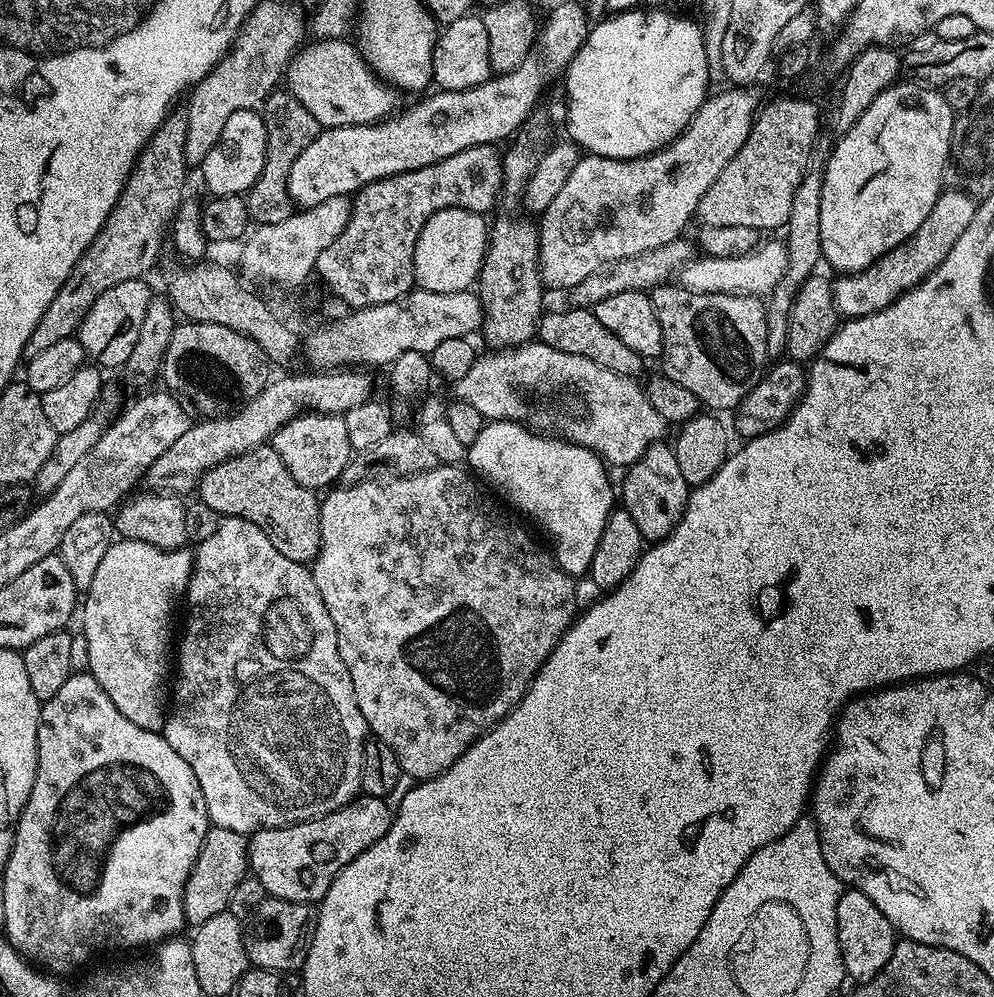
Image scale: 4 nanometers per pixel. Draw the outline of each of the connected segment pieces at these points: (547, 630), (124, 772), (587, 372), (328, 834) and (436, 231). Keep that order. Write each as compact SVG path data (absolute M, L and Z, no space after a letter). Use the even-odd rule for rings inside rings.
M441 464L440 467L434 470L426 470L413 476L396 476L395 478L391 478L392 480L375 480L376 478L369 478L367 480L361 480L359 484L336 486L327 493L327 495L329 494L328 497L323 497L320 500L320 552L310 565L310 571L314 578L314 586L318 586L318 594L322 594L322 602L326 602L326 610L330 610L330 618L334 622L334 630L338 634L338 654L342 654L342 662L346 662L346 670L350 670L350 682L354 682L354 698L358 698L358 710L362 710L362 718L366 718L369 733L375 739L386 742L386 746L390 746L390 750L394 750L394 758L398 758L398 766L400 767L401 773L412 775L416 782L423 782L432 779L434 776L441 776L470 745L480 739L484 733L490 731L501 718L509 716L512 713L516 703L527 694L532 680L538 674L541 666L546 662L546 658L554 650L554 646L564 637L566 630L572 625L572 621L578 615L578 607L576 608L577 581L573 577L565 574L557 566L551 551L544 549L543 552L532 541L531 534L522 525L515 524L467 474L469 475L463 467Z
M73 672L70 678L66 678L66 683L58 689L58 694L54 694L54 698L43 701L40 710L40 721L38 722L38 766L36 767L34 786L32 787L30 798L22 810L20 821L16 824L14 846L10 852L10 858L6 862L6 866L2 870L2 882L6 886L6 918L2 922L3 935L8 937L8 943L25 960L31 962L33 965L39 966L48 974L64 974L60 972L72 972L75 968L82 967L91 958L92 952L106 947L107 944L113 944L116 948L144 948L147 944L156 946L169 938L179 937L183 933L180 931L186 928L184 918L184 883L190 878L190 870L202 850L202 842L206 838L209 827L210 821L208 811L206 810L206 798L202 798L202 786L198 786L198 778L194 778L194 770L190 770L190 762L185 762L182 754L178 754L178 750L174 750L174 746L170 746L170 742L166 742L166 738L160 732L142 730L142 726L134 726L134 722L130 722L130 718L123 716L118 710L118 706L114 706L114 702L110 702L106 690L102 690L102 686L98 686L98 682L92 677L91 672Z
M529 342L516 348L488 350L477 355L474 366L466 373L466 378L455 381L456 400L465 400L484 416L485 421L509 420L511 424L522 424L533 432L559 437L569 444L577 444L595 452L605 465L617 464L620 470L627 469L644 457L645 450L651 444L665 439L666 425L662 414L650 402L647 391L636 385L631 376L614 374L606 366L598 366L590 358L578 354L566 354L554 350L548 344Z
M357 795L346 806L316 820L288 824L285 828L260 828L248 842L248 867L273 900L319 905L337 874L358 854L390 830L394 812L384 798Z
M447 208L422 226L414 246L414 274L416 284L423 291L450 294L469 291L477 283L484 251L488 248L489 225L479 212L465 208Z

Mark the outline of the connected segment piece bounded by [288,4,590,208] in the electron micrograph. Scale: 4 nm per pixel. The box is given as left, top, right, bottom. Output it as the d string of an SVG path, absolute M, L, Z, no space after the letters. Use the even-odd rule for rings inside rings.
M560 4L545 20L543 17L538 28L538 52L540 48L540 64L544 68L532 68L533 61L526 59L514 70L499 73L495 78L489 78L473 88L449 92L433 91L433 96L425 95L420 98L425 100L410 105L405 112L397 111L386 120L377 120L375 124L351 124L345 128L323 129L314 138L314 142L310 142L306 150L302 150L302 154L291 167L288 193L293 205L309 208L318 206L318 202L326 202L326 198L352 196L370 182L437 164L442 162L442 158L450 158L450 154L458 154L470 146L499 145L500 140L507 141L515 137L517 130L537 111L539 104L536 103L544 96L544 87L555 78L556 72L563 73L567 69L568 63L576 57L578 50L586 42L589 31L590 19L588 20L582 5Z

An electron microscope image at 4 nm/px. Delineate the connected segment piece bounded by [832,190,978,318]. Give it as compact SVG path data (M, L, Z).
M941 191L938 202L930 214L926 214L926 222L906 238L894 250L890 250L880 260L875 260L868 268L860 272L844 274L832 286L837 313L841 317L869 316L886 306L890 306L903 292L920 284L950 254L954 242L962 238L966 226L970 226L970 218L974 218L978 204L969 193Z

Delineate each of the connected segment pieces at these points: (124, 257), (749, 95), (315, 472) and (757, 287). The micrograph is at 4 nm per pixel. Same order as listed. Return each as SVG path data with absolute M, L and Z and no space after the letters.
M173 107L169 112L167 118L160 123L158 130L154 130L154 134L148 139L148 145L140 152L140 157L136 160L136 165L132 168L132 173L128 175L126 186L122 190L122 194L118 198L118 202L112 207L110 218L106 218L106 222L102 226L102 230L94 238L94 242L90 242L90 246L82 254L82 258L74 266L74 270L70 270L70 278L66 278L66 282L62 286L62 290L58 290L58 294L54 296L54 302L50 304L46 314L42 316L38 326L34 328L34 334L30 336L24 347L25 357L31 358L34 354L42 354L42 350L46 350L50 346L54 346L54 342L62 342L63 340L71 340L80 331L80 324L86 318L86 314L90 314L90 306L94 306L94 302L98 302L98 298L102 294L106 294L106 290L110 290L110 286L118 286L118 282L130 282L131 280L139 280L147 277L148 271L155 266L160 260L160 251L164 248L164 235L165 238L169 235L172 227L172 222L176 218L176 211L180 208L181 202L186 198L184 192L184 183L188 180L188 172L190 172L190 165L186 162L186 130L188 129L188 113L183 107Z
M728 86L725 92L717 96L709 95L684 128L684 133L656 152L629 160L585 155L578 166L574 166L574 174L566 178L566 186L562 186L554 202L546 206L538 220L540 276L544 280L545 289L577 288L583 280L590 278L590 274L594 274L594 270L602 270L602 266L618 258L630 258L634 254L666 246L666 242L681 239L685 235L684 227L696 216L696 207L698 202L702 202L702 194L714 186L726 162L730 162L730 158L742 150L750 134L762 104L759 94L752 91L756 90L748 86Z
M308 412L286 422L286 426L272 435L270 447L278 454L278 458L282 458L282 466L290 470L294 482L313 490L335 485L342 470L346 470L354 458L344 417L321 412Z
M783 239L757 243L751 252L738 258L714 258L705 254L697 255L678 274L678 284L691 292L738 293L740 296L767 297L782 282L788 266L788 246Z

